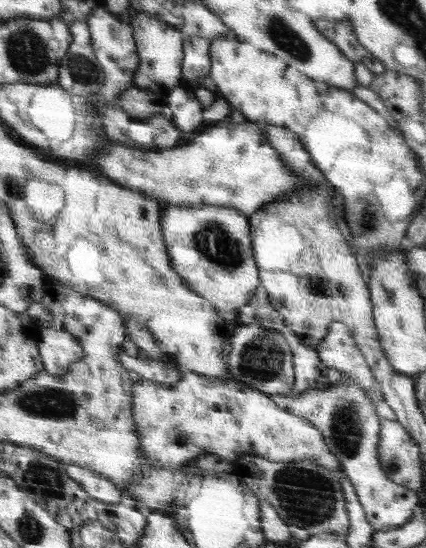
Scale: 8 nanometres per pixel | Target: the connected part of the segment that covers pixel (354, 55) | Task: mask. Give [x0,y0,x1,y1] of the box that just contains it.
[314,19,386,76]

